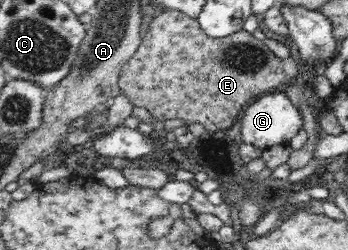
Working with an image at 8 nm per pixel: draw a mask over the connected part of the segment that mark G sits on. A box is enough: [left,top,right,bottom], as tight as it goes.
[239,89,303,150]

